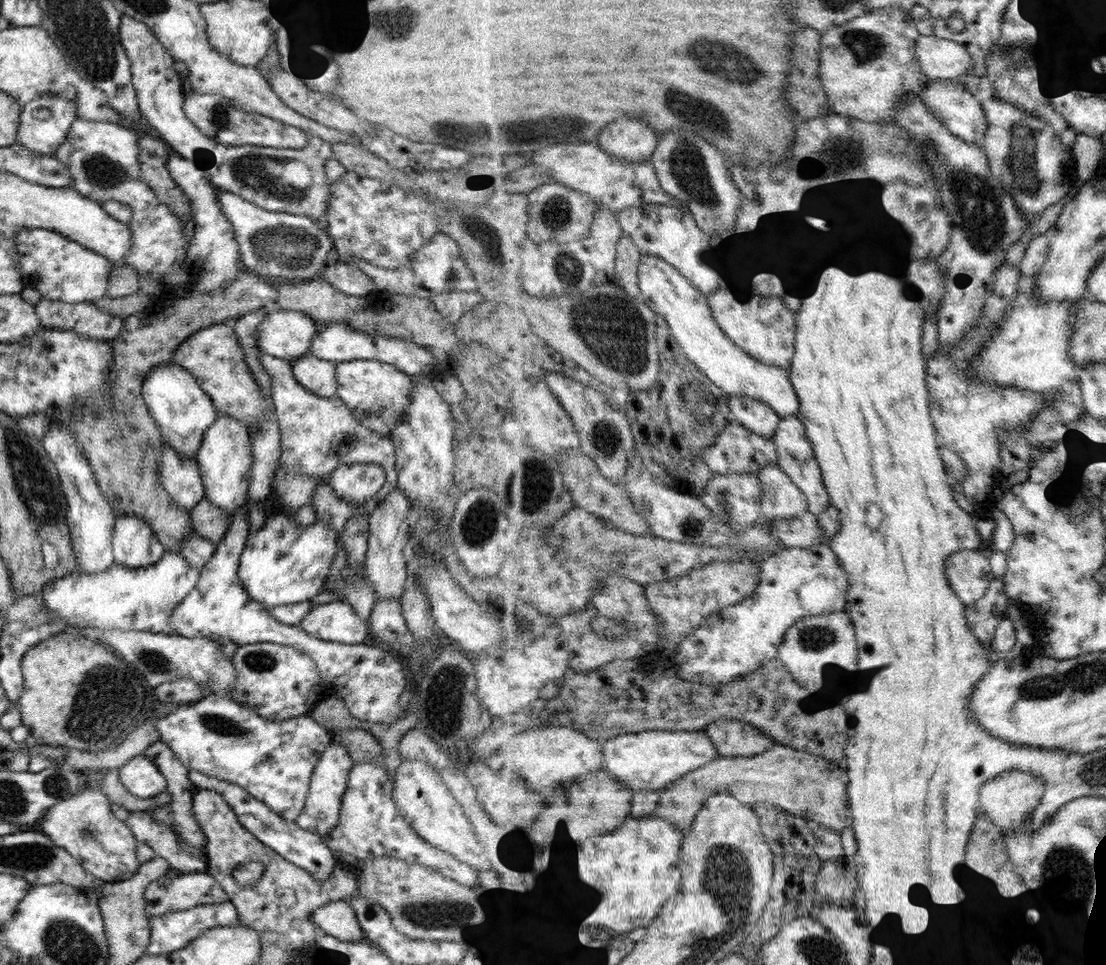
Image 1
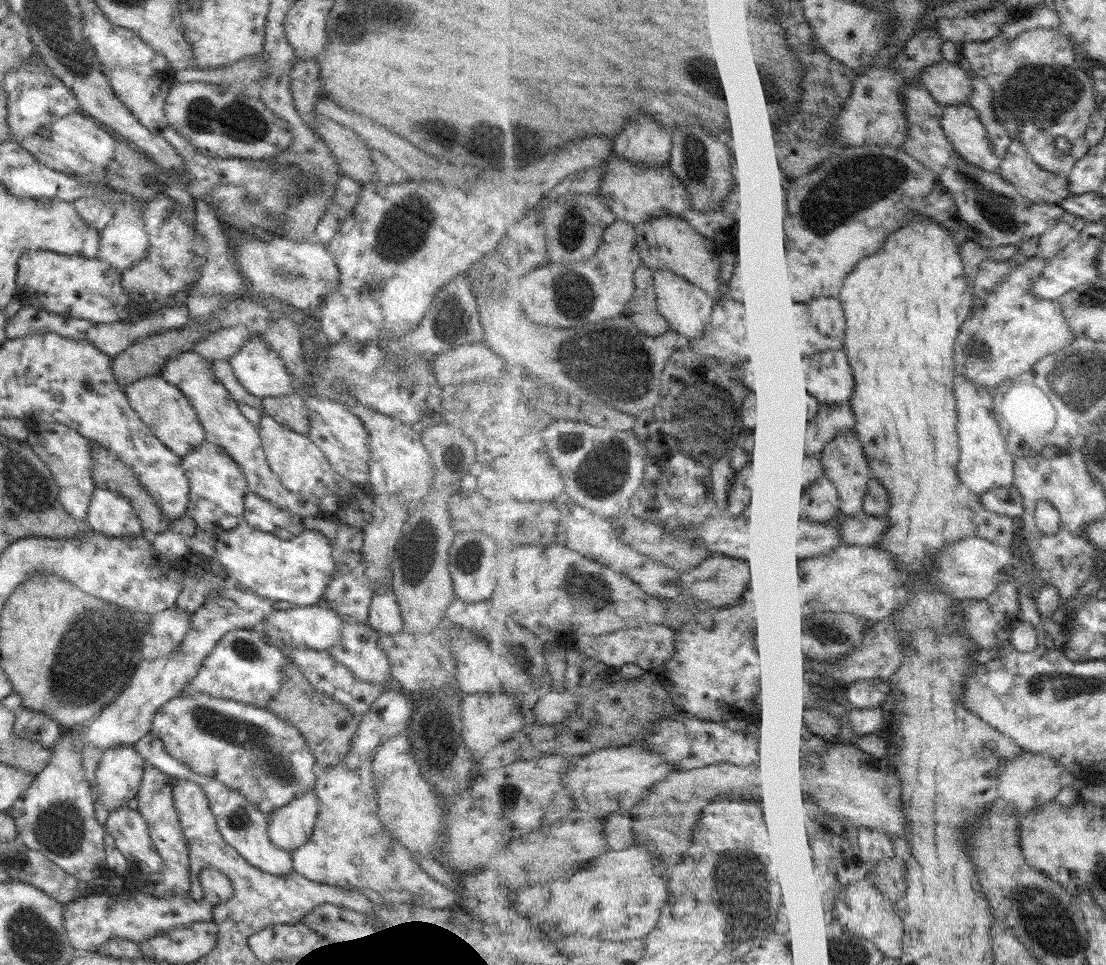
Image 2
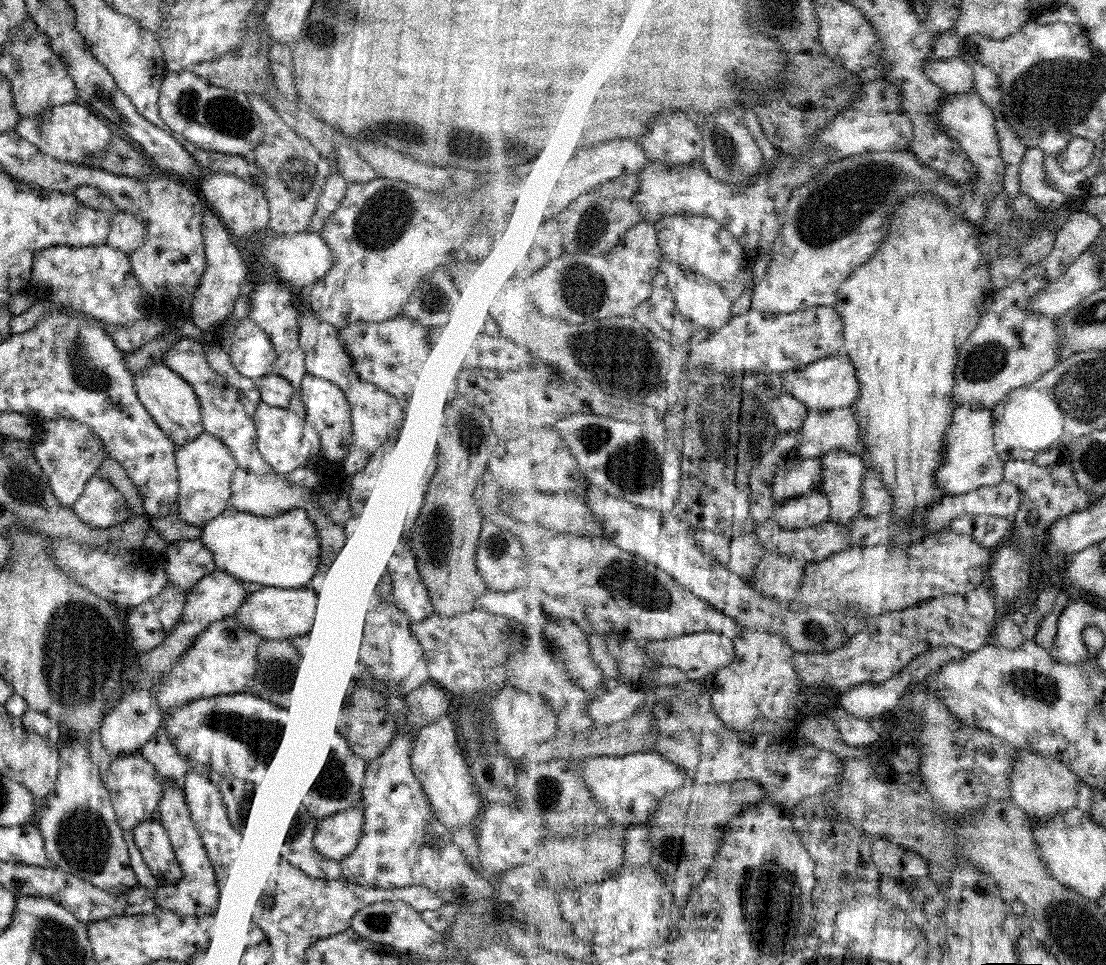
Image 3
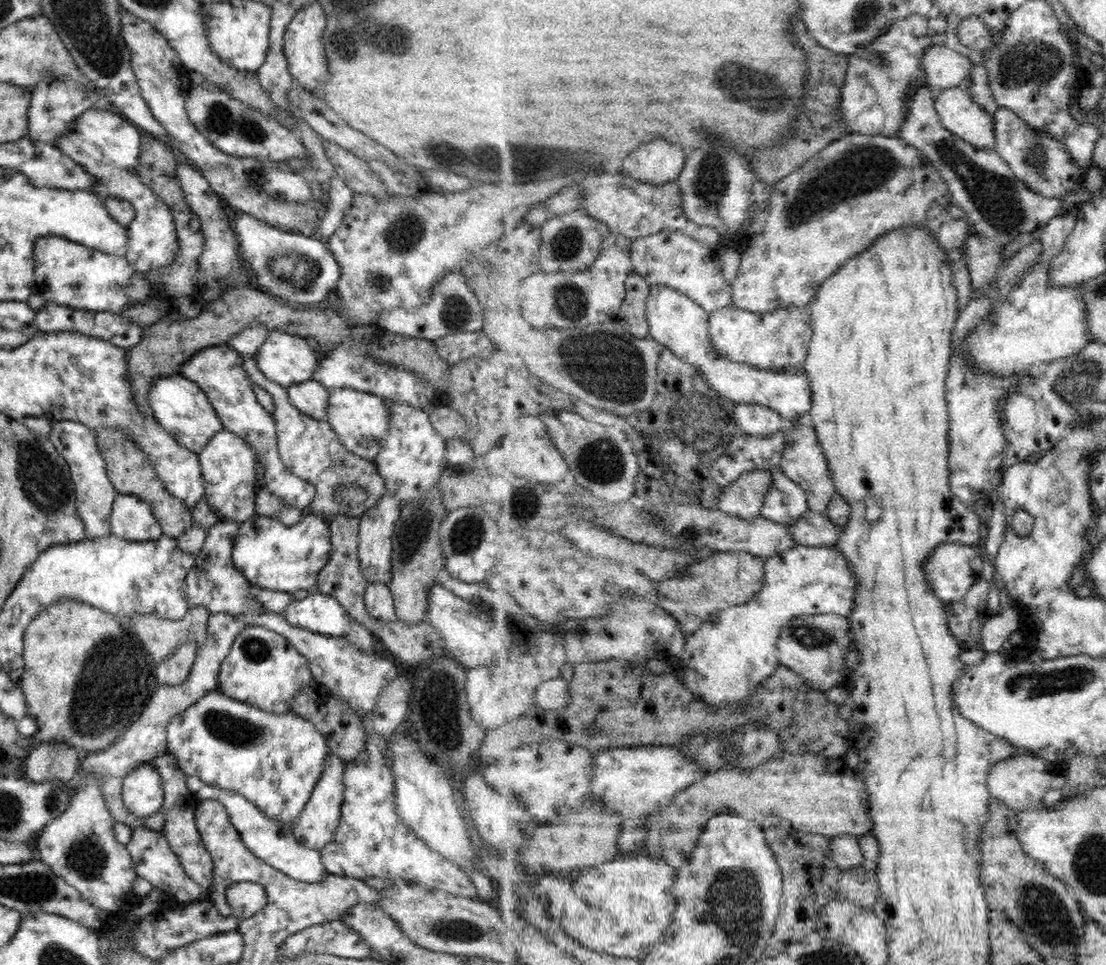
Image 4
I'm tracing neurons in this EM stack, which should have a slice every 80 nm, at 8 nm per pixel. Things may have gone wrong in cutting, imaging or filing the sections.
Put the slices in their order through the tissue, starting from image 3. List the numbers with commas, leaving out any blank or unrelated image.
3, 2, 4, 1

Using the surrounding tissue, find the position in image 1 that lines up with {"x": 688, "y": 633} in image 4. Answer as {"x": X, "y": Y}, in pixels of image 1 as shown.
{"x": 689, "y": 633}

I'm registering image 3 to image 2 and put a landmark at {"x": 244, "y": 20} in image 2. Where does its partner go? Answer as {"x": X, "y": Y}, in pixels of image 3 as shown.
{"x": 232, "y": 16}

